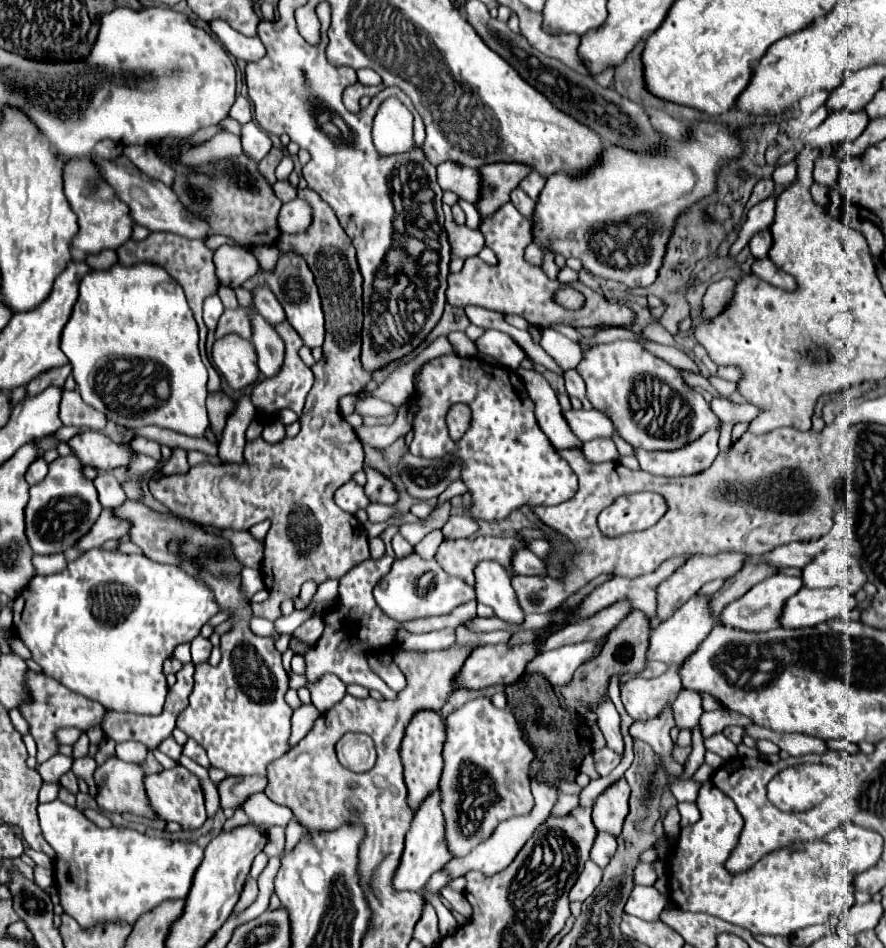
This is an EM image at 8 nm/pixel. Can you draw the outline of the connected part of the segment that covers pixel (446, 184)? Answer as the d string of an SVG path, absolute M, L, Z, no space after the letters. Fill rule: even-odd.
M442 162L438 166L438 184L442 190L450 190L458 194L458 198L476 204L478 200L478 188L480 188L480 176L478 170L466 168L454 162Z

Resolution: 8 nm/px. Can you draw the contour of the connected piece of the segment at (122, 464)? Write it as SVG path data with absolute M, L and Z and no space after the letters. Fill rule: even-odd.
M84 430L68 442L82 464L90 464L98 470L126 468L134 456L128 446L112 442L108 436L96 430Z

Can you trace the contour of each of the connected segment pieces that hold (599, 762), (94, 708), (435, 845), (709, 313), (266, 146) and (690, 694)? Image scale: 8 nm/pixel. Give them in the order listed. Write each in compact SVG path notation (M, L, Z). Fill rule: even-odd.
M602 748L602 750L594 752L594 764L596 764L596 772L600 776L608 776L620 764L620 758L610 748Z
M28 672L26 676L26 688L30 690L30 696L32 700L28 704L24 704L20 708L22 716L28 720L30 724L30 734L34 736L36 744L38 744L38 754L36 754L36 760L38 764L46 762L48 758L52 758L54 754L58 754L58 740L56 740L56 730L58 728L68 728L68 726L74 726L74 728L80 728L80 730L88 730L90 726L94 724L100 724L102 718L104 718L104 712L106 708L94 700L88 700L84 696L78 696L76 692L70 692L68 688L64 688L58 680L50 678L50 676L44 676L44 674L36 674L36 672Z
M436 788L434 792L430 792L426 796L426 800L418 806L416 814L414 814L414 820L412 820L412 826L406 834L406 846L404 846L404 854L402 854L402 862L396 870L396 876L394 876L394 888L396 890L416 890L420 892L422 886L430 880L430 876L440 870L446 862L452 860L452 854L446 846L446 838L444 838L444 814L440 810L440 790Z
M726 277L708 287L702 300L702 316L706 320L722 312L726 300L732 297L735 284L733 279Z
M252 121L242 127L242 148L250 158L260 160L272 148L272 140L255 121Z
M682 690L674 700L674 718L680 730L694 728L702 712L702 692L698 690Z

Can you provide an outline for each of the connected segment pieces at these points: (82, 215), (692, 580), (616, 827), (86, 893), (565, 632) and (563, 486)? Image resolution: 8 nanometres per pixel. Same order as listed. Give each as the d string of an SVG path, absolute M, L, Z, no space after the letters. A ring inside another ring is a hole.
M88 158L72 160L64 170L64 188L70 208L78 218L78 234L72 240L72 250L78 252L102 252L106 248L120 248L132 234L134 220L130 218L130 210L124 202L120 202L114 190L102 180L98 168Z
M720 552L718 556L692 556L684 566L680 566L666 582L658 586L658 618L650 618L652 628L660 624L660 620L670 618L690 596L694 596L706 582L712 582L716 578L730 578L734 576L746 562L744 552Z
M620 778L604 794L598 796L592 810L592 822L598 832L606 832L612 836L620 834L622 822L628 814L628 798L630 798L630 786L624 778Z
M54 800L38 806L40 826L46 842L56 850L54 876L60 884L58 896L66 914L70 914L82 928L90 928L102 920L126 920L134 924L140 914L156 908L162 900L186 898L198 864L202 864L202 848L194 842L170 842L164 838L150 838L128 828L108 828L102 830L90 822L80 810Z
M612 604L610 608L604 608L602 612L590 616L590 618L570 624L570 626L562 628L560 632L554 632L542 646L542 652L554 650L554 648L560 648L566 644L582 642L582 640L608 636L608 632L614 630L618 626L618 622L622 622L630 612L632 612L630 604Z
M440 356L424 364L418 376L416 396L420 410L414 420L410 452L422 458L442 458L452 452L464 460L461 480L472 490L474 506L470 514L476 520L502 520L524 504L556 506L570 500L578 490L574 470L558 456L538 428L534 402L512 370L490 366L478 358ZM456 402L468 404L472 410L470 428L460 442L450 438L446 426L446 414Z

